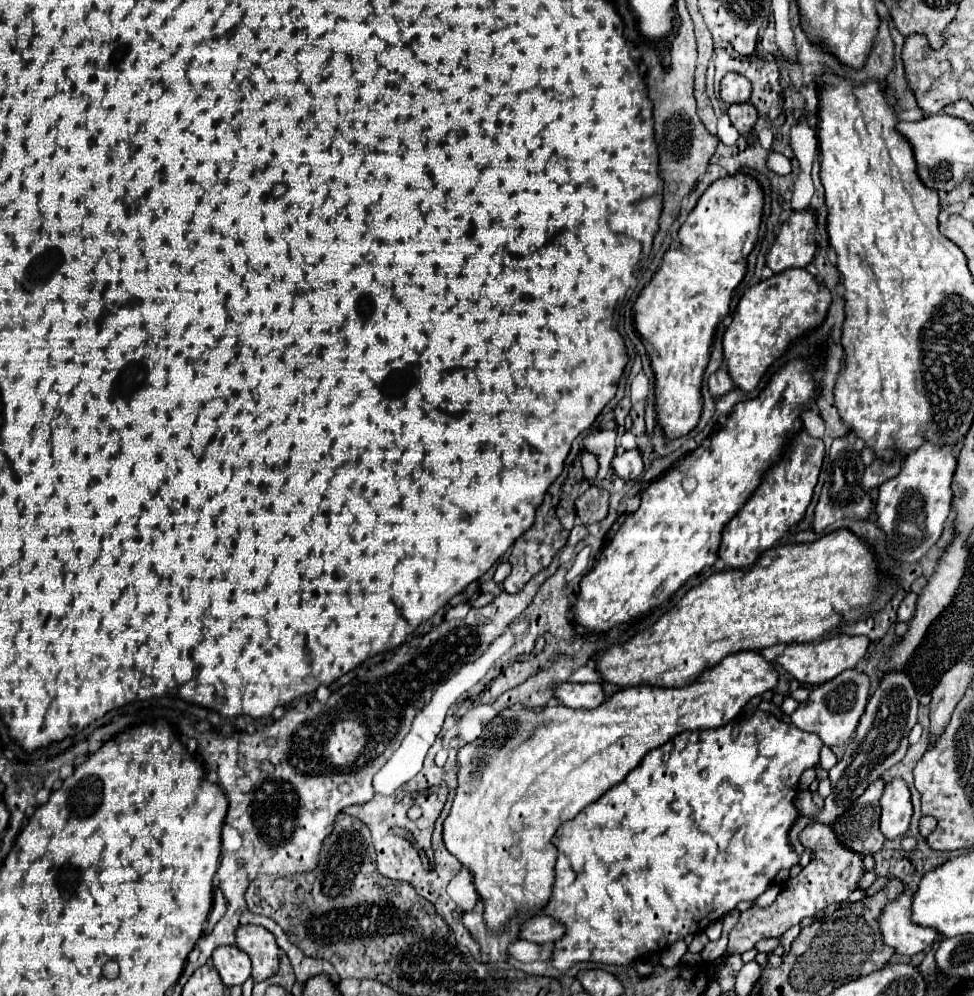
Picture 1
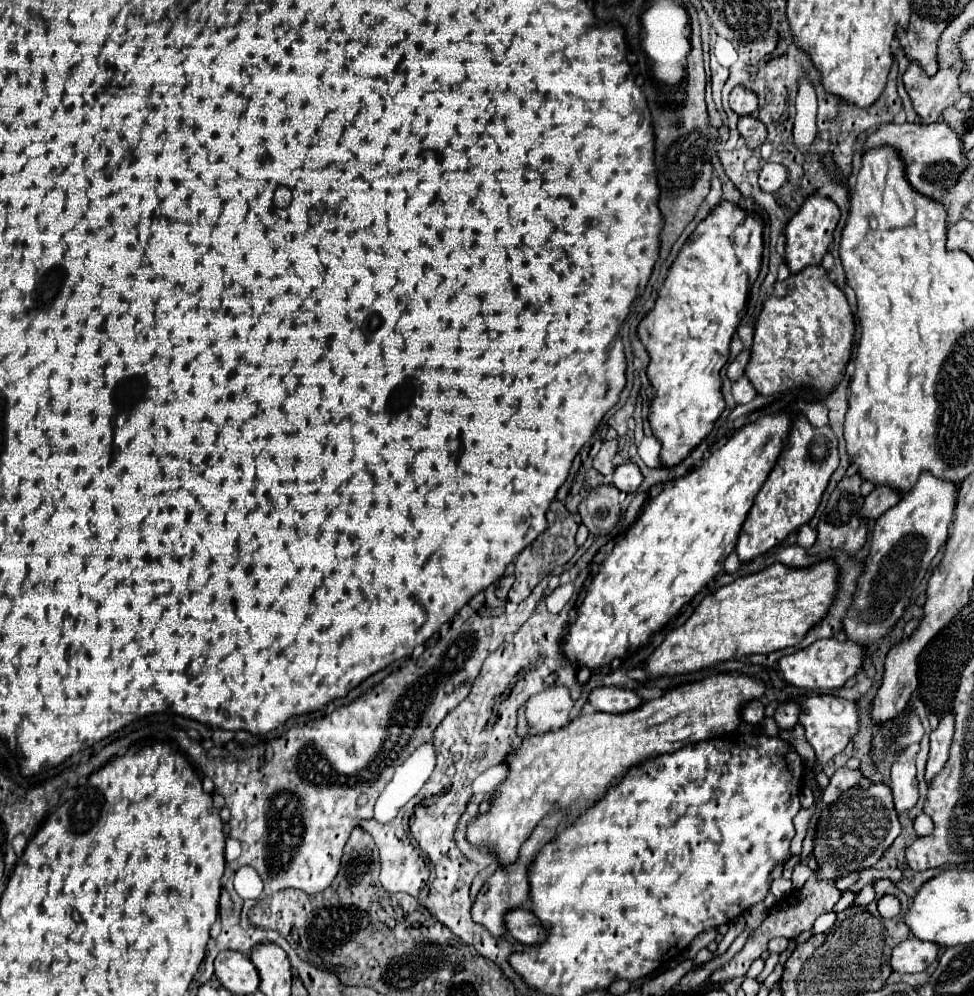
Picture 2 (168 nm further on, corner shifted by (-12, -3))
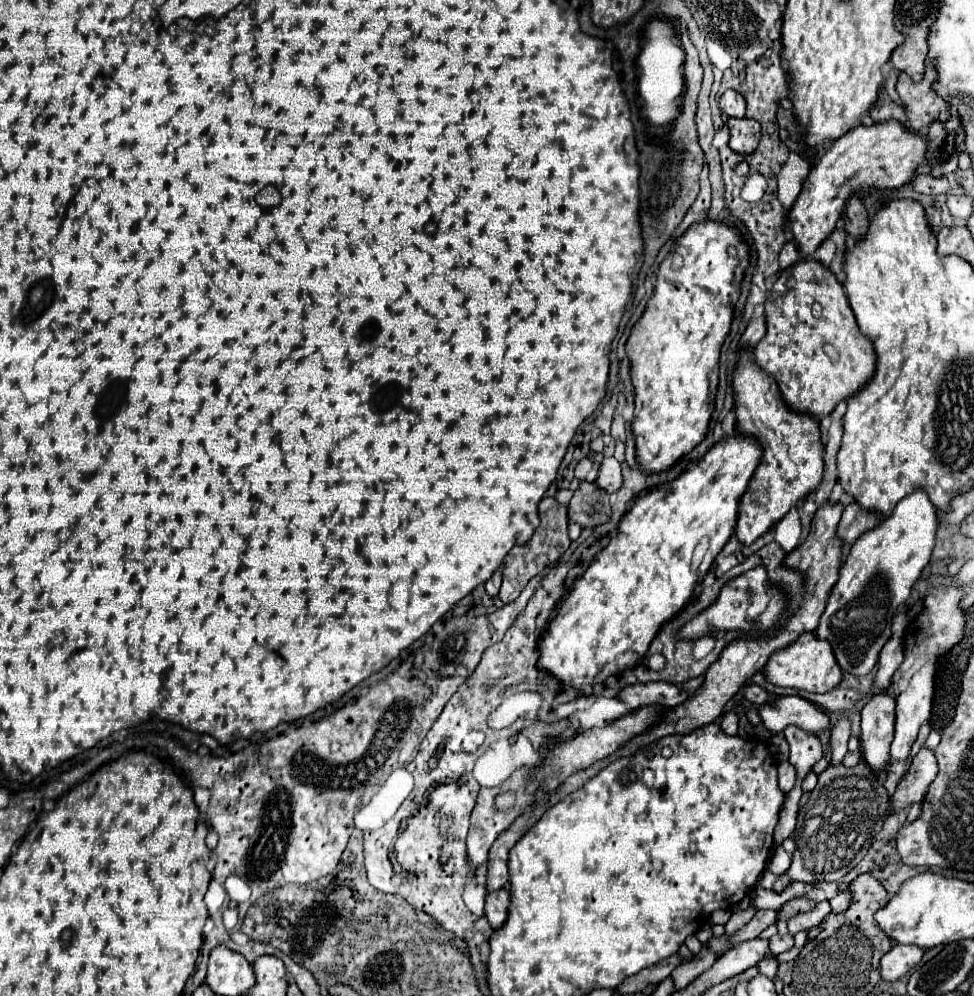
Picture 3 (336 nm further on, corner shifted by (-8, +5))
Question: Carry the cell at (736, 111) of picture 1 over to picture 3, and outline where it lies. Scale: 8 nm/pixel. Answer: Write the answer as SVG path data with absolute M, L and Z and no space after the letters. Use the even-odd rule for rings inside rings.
M728 119L730 127L730 147L736 153L752 153L760 141L760 123L754 119Z

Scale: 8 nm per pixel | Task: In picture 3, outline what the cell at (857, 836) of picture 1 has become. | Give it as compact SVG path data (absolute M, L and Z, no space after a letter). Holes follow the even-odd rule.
M866 763L846 769L844 765L828 767L820 773L816 789L810 793L808 803L798 813L794 831L796 851L786 877L778 879L774 891L782 891L792 881L822 883L838 881L864 859L872 841L882 831L888 817L890 795L880 783L878 775Z

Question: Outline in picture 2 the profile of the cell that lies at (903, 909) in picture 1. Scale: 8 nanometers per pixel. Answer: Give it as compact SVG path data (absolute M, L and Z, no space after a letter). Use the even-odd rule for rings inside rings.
M906 939L892 949L890 965L898 973L920 973L924 971L938 955L938 947L926 941Z

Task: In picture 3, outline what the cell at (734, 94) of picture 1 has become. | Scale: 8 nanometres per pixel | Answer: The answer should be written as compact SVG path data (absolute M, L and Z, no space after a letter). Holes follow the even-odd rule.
M728 89L728 91L724 91L722 97L720 97L720 109L722 109L724 113L728 113L730 117L742 119L744 113L746 113L746 101L744 101L744 97L742 97L738 91Z

